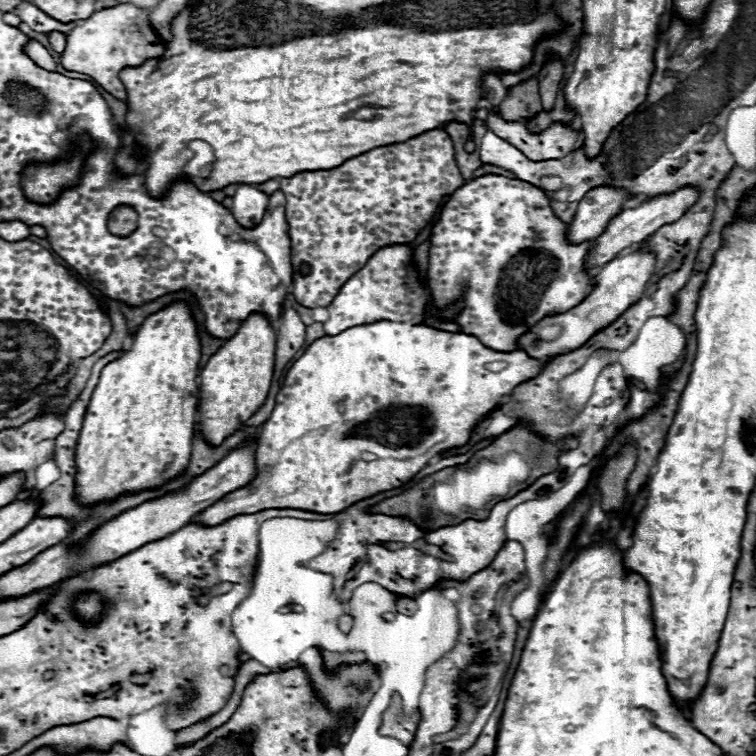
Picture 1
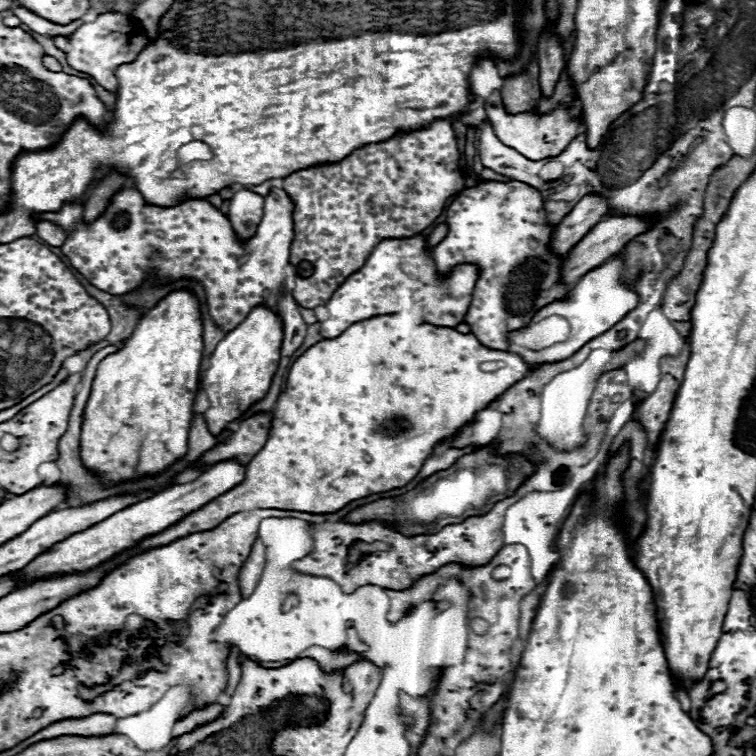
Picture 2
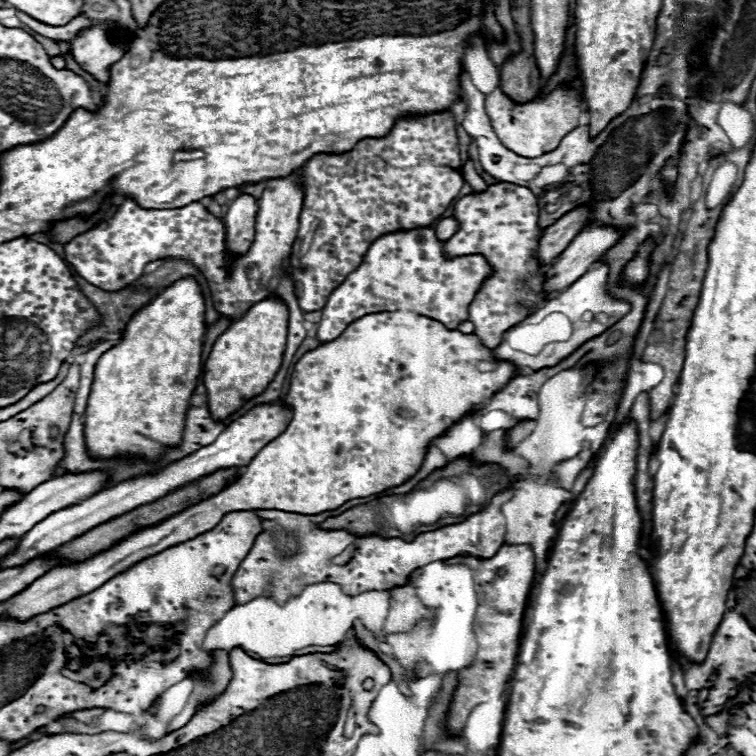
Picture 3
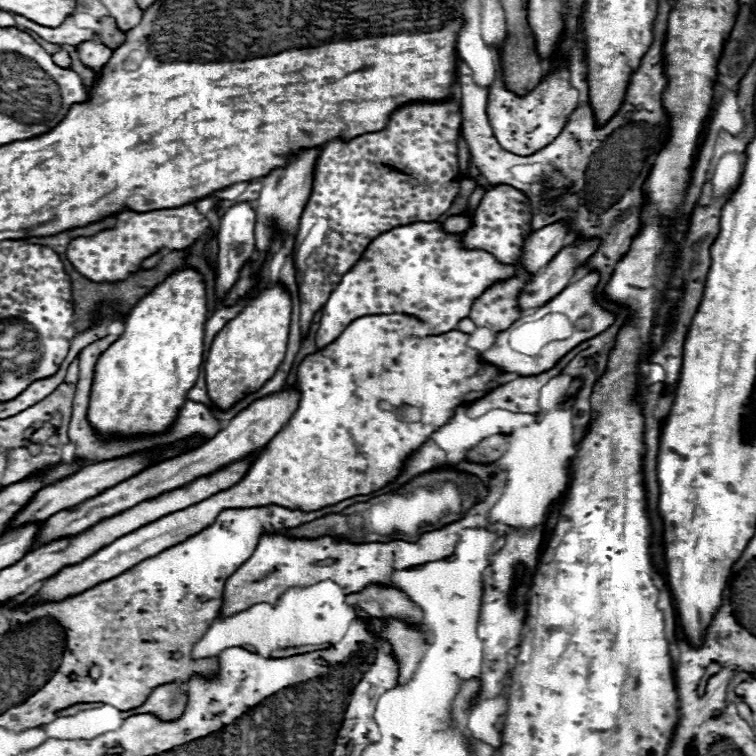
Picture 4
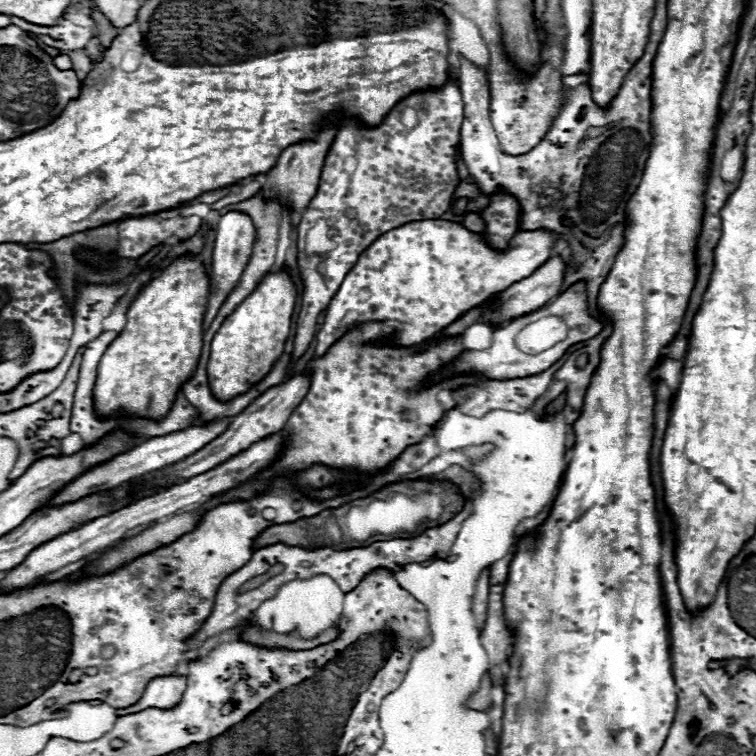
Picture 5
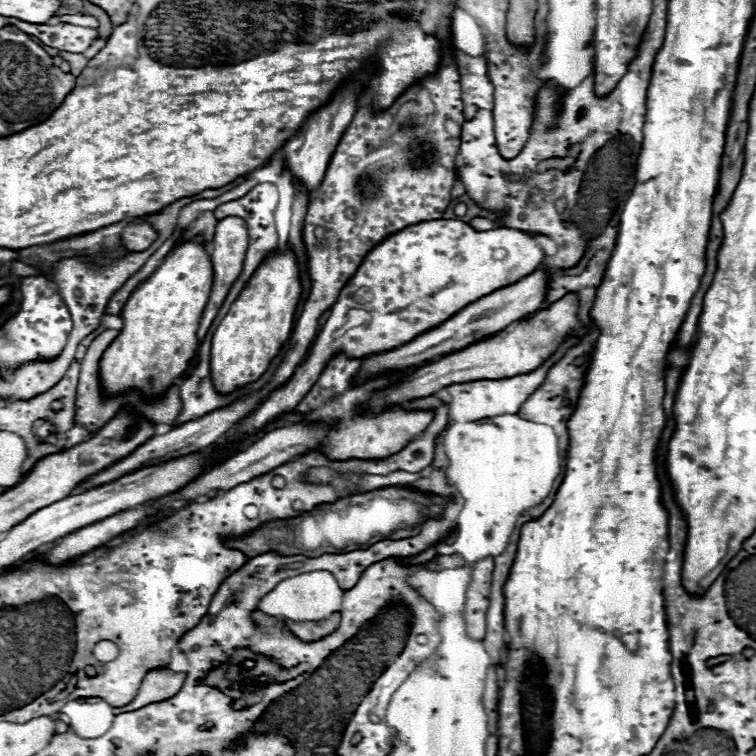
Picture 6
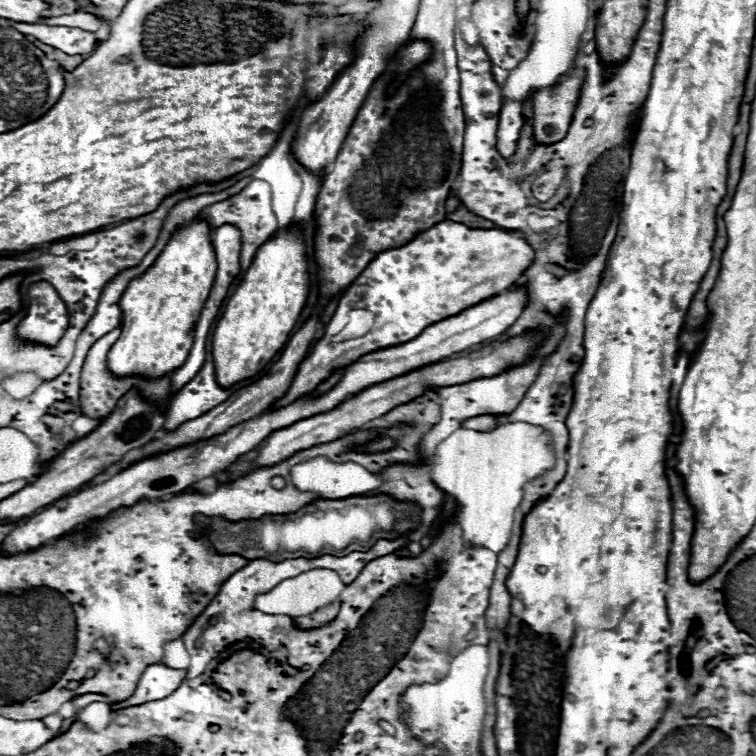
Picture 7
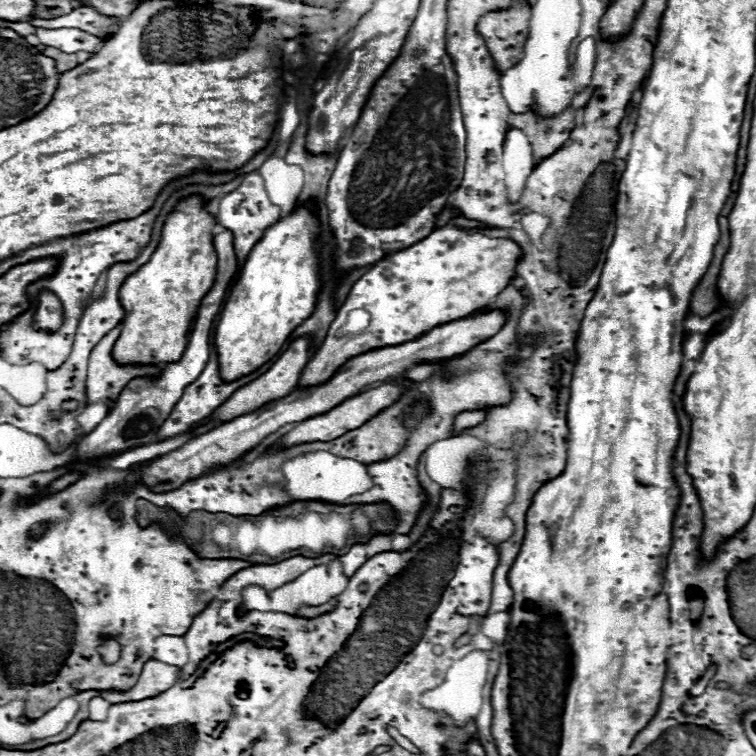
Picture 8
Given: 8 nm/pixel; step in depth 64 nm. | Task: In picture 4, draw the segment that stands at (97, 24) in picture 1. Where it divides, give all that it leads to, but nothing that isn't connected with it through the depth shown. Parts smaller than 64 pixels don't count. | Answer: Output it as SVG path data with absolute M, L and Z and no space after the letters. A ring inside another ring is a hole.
M82 42L78 48L76 48L76 52L80 54L80 60L86 64L86 66L90 66L92 70L100 70L106 62L108 62L108 58L112 56L112 50L110 48L106 48L104 44L96 44L96 42Z

